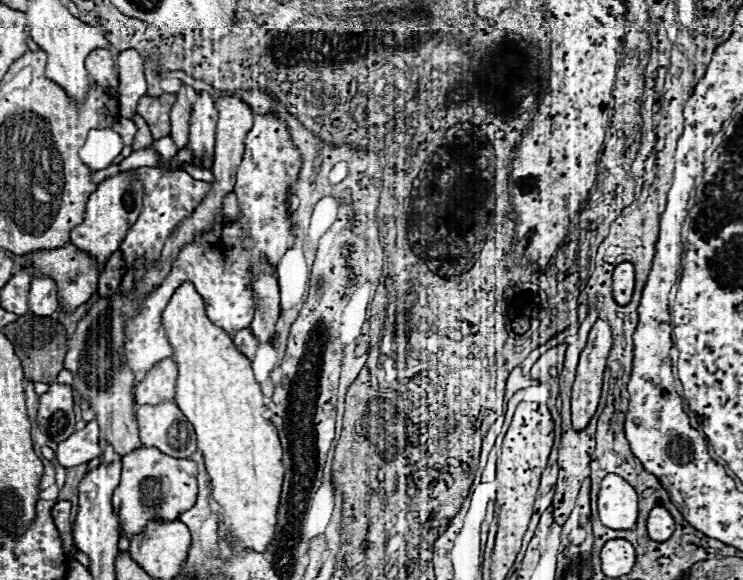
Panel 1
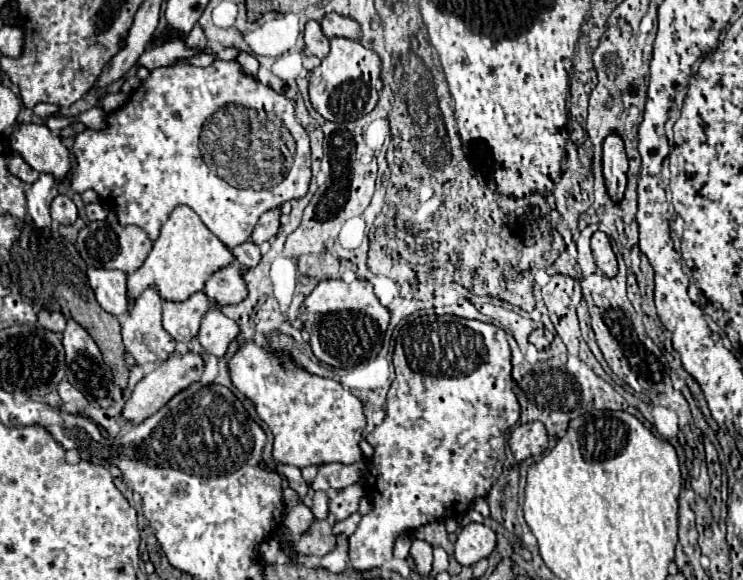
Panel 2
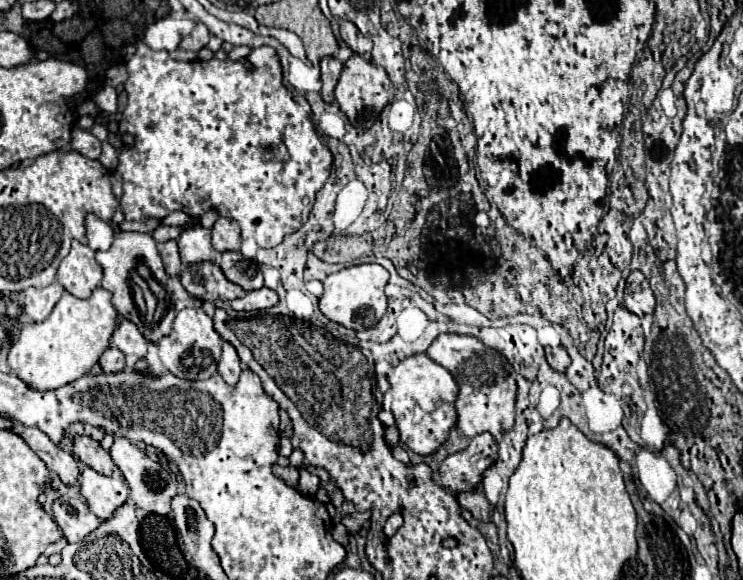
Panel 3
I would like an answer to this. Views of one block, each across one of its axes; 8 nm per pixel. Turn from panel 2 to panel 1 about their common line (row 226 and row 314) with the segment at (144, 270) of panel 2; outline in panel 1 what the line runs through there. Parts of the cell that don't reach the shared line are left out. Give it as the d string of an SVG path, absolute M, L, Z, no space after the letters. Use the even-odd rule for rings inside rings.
M192 282L180 284L162 314L162 324L170 346L174 348L172 358L178 366L174 402L196 430L198 448L204 452L206 472L210 476L212 498L218 502L218 520L224 520L224 526L232 534L236 546L264 552L276 532L276 510L280 502L284 464L278 432L266 418L262 418L266 410L262 402L264 396L254 380L250 360L232 344L232 338L220 326L208 320L204 298L196 292Z

